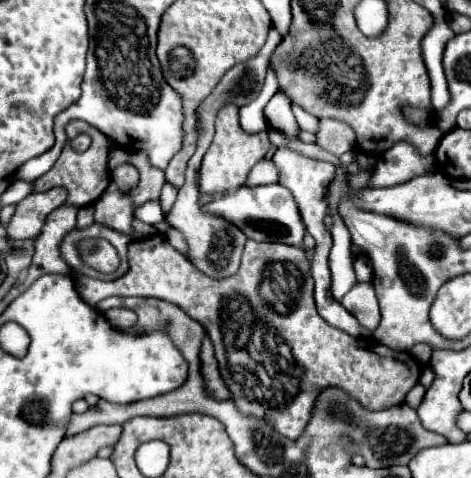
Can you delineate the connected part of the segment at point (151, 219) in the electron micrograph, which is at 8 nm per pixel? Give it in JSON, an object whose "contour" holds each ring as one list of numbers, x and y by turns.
{"contour":[[146,202,142,208,138,208,136,216,138,216,140,220,148,222,148,224,158,224,158,222,162,222,164,218,162,218,162,210,156,208,156,206,158,206,158,202]]}

